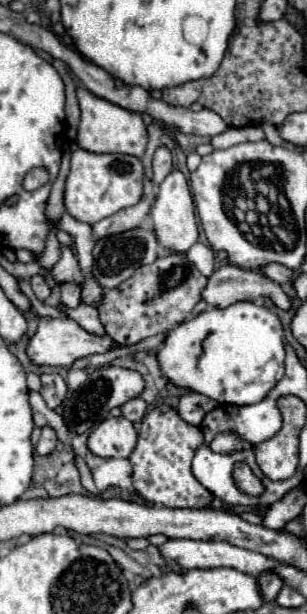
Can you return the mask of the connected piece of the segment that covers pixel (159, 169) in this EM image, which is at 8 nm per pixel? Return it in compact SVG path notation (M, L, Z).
M159 146L155 150L155 156L153 156L153 182L159 186L171 170L173 170L171 152L167 146Z

